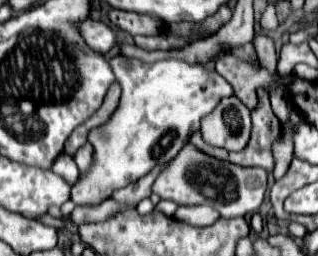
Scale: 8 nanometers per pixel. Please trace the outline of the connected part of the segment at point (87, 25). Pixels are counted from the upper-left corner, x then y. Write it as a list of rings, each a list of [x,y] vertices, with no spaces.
[[[87,19],[81,23],[81,35],[91,49],[101,53],[109,53],[109,49],[113,49],[119,43],[119,35],[115,29],[93,19]]]

